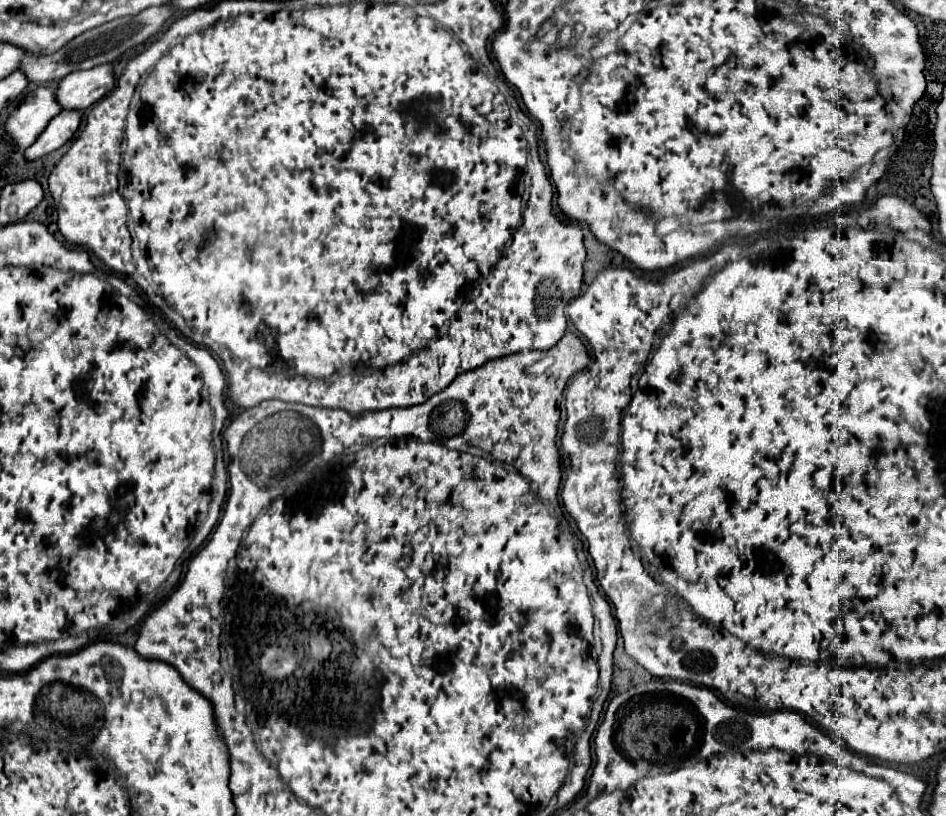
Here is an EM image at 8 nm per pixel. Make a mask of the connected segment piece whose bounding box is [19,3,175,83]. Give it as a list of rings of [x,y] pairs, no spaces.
[[[157,5],[157,7],[149,7],[137,15],[127,15],[127,17],[119,17],[113,19],[109,23],[103,23],[101,27],[89,29],[83,35],[79,35],[77,39],[69,41],[65,47],[61,47],[59,51],[51,53],[51,55],[35,55],[29,53],[21,67],[25,71],[25,75],[29,75],[29,81],[33,83],[49,83],[49,81],[61,81],[63,77],[67,77],[73,71],[79,69],[91,69],[97,67],[101,63],[109,63],[115,61],[119,55],[123,55],[127,49],[141,45],[145,41],[149,41],[153,35],[161,33],[167,25],[167,21],[175,15],[175,7],[173,5]]]

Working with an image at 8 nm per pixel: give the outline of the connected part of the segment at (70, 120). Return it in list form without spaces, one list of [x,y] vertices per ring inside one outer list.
[[[81,109],[61,111],[57,117],[51,119],[47,129],[37,137],[37,141],[29,149],[25,149],[25,157],[37,159],[37,157],[43,157],[43,155],[59,149],[61,145],[65,145],[79,129],[81,115],[83,115]]]

